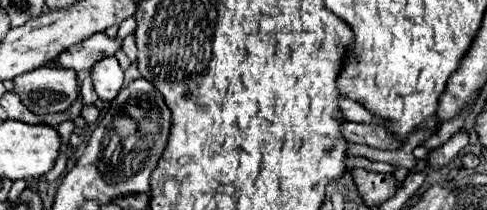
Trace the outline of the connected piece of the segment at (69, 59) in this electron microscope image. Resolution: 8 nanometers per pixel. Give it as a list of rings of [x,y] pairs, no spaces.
[[[103,32],[91,34],[87,40],[73,44],[65,52],[61,52],[53,64],[63,66],[63,68],[73,68],[77,72],[85,72],[95,64],[95,60],[103,56],[113,56],[117,50],[121,50],[121,42],[115,38],[107,38]]]

